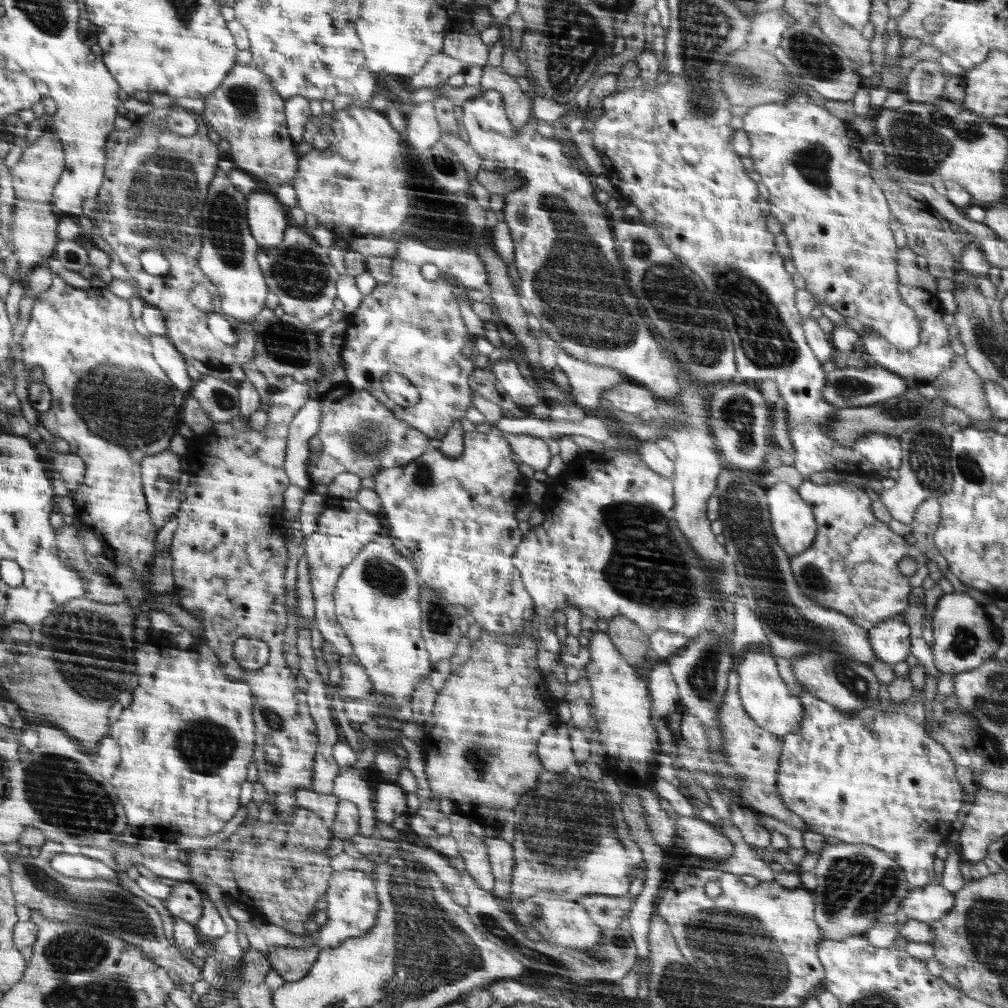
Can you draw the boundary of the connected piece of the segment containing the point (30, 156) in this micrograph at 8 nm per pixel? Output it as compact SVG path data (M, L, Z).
M55 130L46 131L33 144L28 144L23 149L20 162L11 168L10 174L13 178L13 189L17 200L42 204L50 202L53 198L52 190L55 190L54 186L56 186L60 174L64 172L65 152L62 152L60 140L56 140L52 132Z

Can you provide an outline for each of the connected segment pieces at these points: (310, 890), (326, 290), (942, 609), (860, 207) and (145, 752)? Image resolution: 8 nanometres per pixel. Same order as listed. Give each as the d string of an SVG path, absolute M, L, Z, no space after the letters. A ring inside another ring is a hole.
M302 806L293 810L293 817L283 821L276 815L268 823L260 821L244 821L239 824L236 832L232 833L216 848L200 848L189 851L189 858L186 864L176 860L170 860L166 852L158 857L150 857L146 853L140 853L137 845L132 847L118 847L115 851L114 860L122 871L136 866L143 872L153 877L164 877L177 881L189 882L199 890L205 889L204 879L208 877L222 892L236 903L243 904L246 910L253 916L258 916L266 924L278 926L292 934L304 934L308 932L304 922L310 918L310 914L316 912L316 900L324 896L328 888L328 880L332 875L332 860L326 856L326 847L330 844L330 830L325 820L322 820L318 813Z
M293 224L277 247L257 252L257 261L269 290L278 297L280 308L286 314L294 315L304 326L312 330L315 320L331 312L338 312L340 298L336 286L341 273L334 268L330 247L318 244L307 226Z
M958 591L939 598L933 613L934 666L942 673L958 673L978 668L1001 646L1001 635L994 628L983 606L972 596Z
M798 91L791 99L782 101L780 104L766 103L756 105L754 108L742 116L742 130L748 135L750 140L750 150L747 157L752 160L754 170L760 174L762 184L768 188L768 199L764 206L767 214L771 214L780 222L782 232L788 239L791 250L791 260L796 267L796 272L805 280L806 290L811 292L816 300L827 304L837 310L842 316L856 318L868 330L877 332L884 337L892 346L898 350L912 350L921 345L922 323L917 319L915 312L900 298L899 278L897 275L897 247L894 242L894 233L890 230L890 222L894 219L891 215L889 204L882 189L874 182L871 177L872 169L862 160L859 146L865 142L856 129L846 121L838 119L823 106L816 105L811 97L804 91Z
M167 637L150 638L148 646L138 646L137 665L138 665L138 688L132 692L132 704L124 708L121 712L120 720L110 728L109 736L114 738L120 744L122 752L122 762L116 767L112 786L116 788L116 794L124 806L126 812L126 822L132 826L174 826L176 831L180 830L182 834L191 836L210 836L220 832L230 818L234 818L238 804L240 804L240 784L246 780L246 768L252 762L252 756L255 756L254 750L254 723L253 704L254 691L252 686L244 679L228 679L228 675L222 671L218 657L213 650L209 648L206 642L195 642L195 644L186 650L178 648L178 644L169 640Z

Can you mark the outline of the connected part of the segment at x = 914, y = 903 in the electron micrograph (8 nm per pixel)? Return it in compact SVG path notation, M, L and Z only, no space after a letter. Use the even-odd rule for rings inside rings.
M933 882L921 888L910 889L910 894L901 900L900 917L934 923L954 908L954 901L954 893Z

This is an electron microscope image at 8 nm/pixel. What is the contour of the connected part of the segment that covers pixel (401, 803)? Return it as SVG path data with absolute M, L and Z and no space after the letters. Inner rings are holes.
M396 782L380 783L375 789L376 813L375 818L384 824L391 824L400 815L408 815L406 792Z

